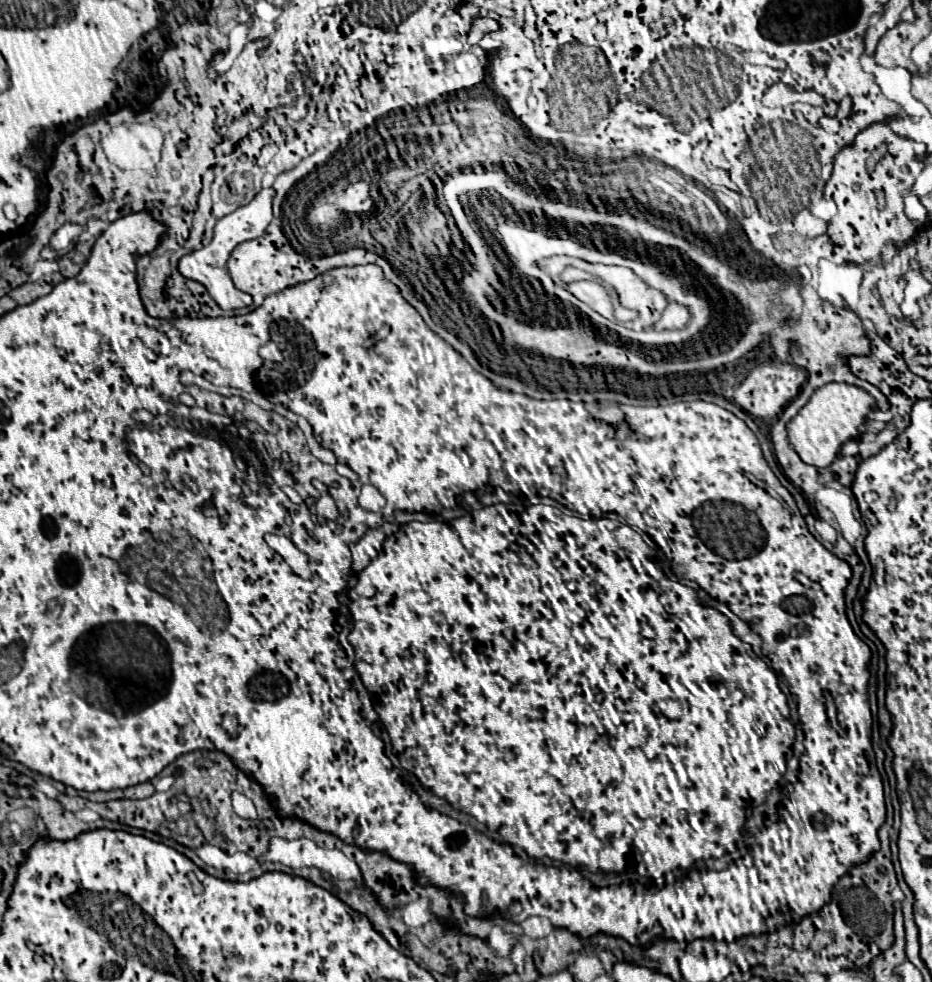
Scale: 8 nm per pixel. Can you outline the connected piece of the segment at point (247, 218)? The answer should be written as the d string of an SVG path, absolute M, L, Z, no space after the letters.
M261 190L255 194L255 198L247 204L247 206L241 206L239 210L235 210L233 214L221 218L217 224L215 224L215 236L211 240L211 244L203 246L201 250L197 252L191 252L183 258L183 276L191 278L191 280L197 280L201 284L205 284L205 288L209 290L211 298L219 304L221 310L235 310L235 308L245 308L251 304L251 296L237 290L233 286L233 282L229 280L229 274L225 272L225 260L229 260L229 252L239 244L239 242L245 242L245 240L253 240L257 236L261 236L261 232L265 232L265 228L269 226L271 218L273 218L273 212L271 212L271 204L273 204L273 198L275 198L275 190Z

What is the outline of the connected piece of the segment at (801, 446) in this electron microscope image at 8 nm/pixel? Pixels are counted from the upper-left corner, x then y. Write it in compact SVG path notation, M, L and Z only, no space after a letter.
M839 382L825 384L813 392L805 408L801 408L801 412L789 422L789 442L805 464L829 466L847 440L861 436L863 424L873 408L875 400L863 388Z

